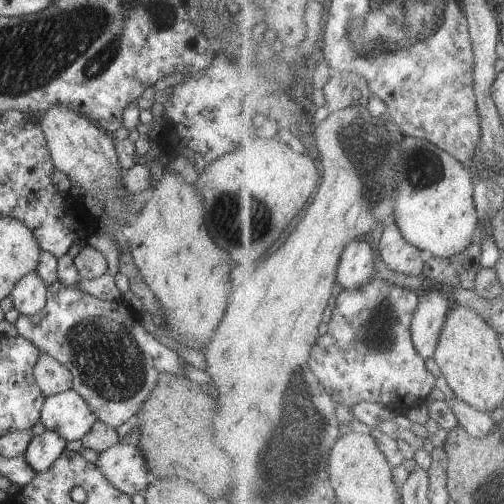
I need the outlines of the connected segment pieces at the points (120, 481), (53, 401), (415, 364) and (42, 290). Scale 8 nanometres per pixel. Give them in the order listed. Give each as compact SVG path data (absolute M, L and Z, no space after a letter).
M119 443L102 451L95 462L110 484L127 494L142 494L149 485L142 451L134 445Z
M74 389L45 398L39 420L46 431L54 431L68 442L81 439L97 418Z
M379 275L369 285L360 289L347 289L339 295L329 330L318 339L315 346L313 358L316 362L312 360L312 370L336 402L353 409L363 402L372 401L391 406L397 413L405 414L409 409L431 399L434 388L438 386L438 378L428 370L425 358L416 348L412 332L414 317L420 305L421 296L416 290L397 286Z
M34 271L14 285L10 298L13 300L13 307L21 315L34 316L46 306L47 294L47 286Z

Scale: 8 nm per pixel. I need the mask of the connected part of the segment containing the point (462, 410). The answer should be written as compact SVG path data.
M454 396L449 402L458 415L460 425L462 425L471 435L482 438L488 436L495 427L494 418L491 412L478 410L464 399Z

